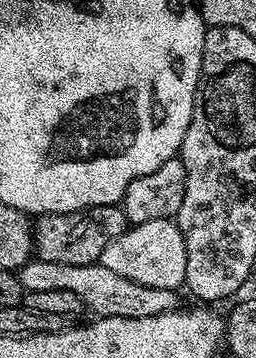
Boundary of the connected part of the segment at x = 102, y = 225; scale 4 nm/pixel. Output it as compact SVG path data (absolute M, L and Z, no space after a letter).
M108 204L102 208L84 208L81 212L36 217L31 228L31 239L36 259L43 262L67 262L71 266L87 266L98 263L103 250L126 229L124 210L118 205Z

